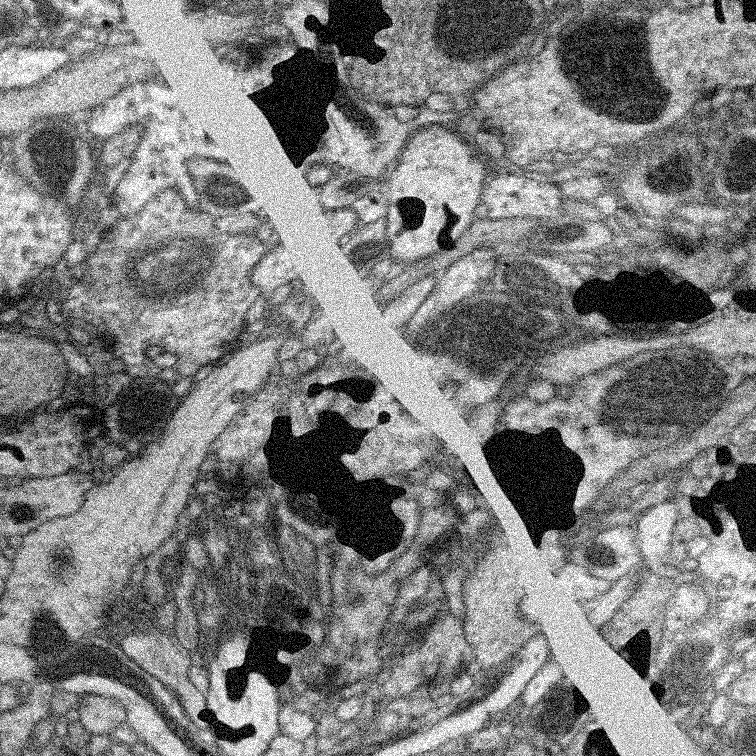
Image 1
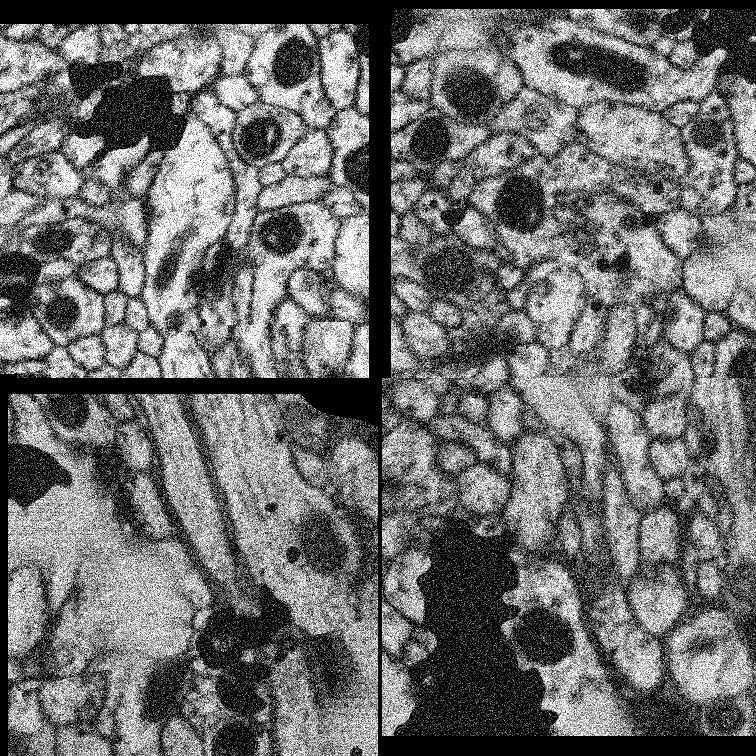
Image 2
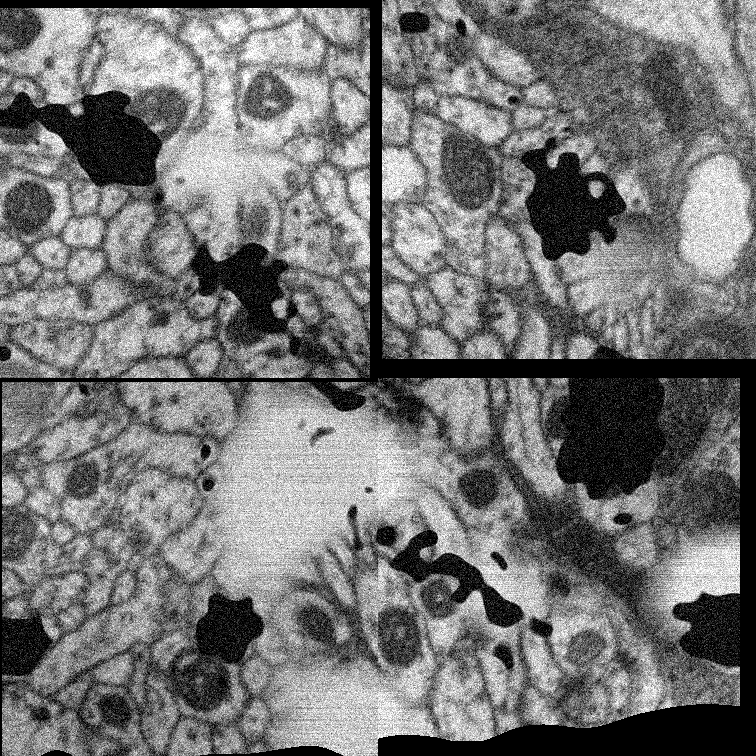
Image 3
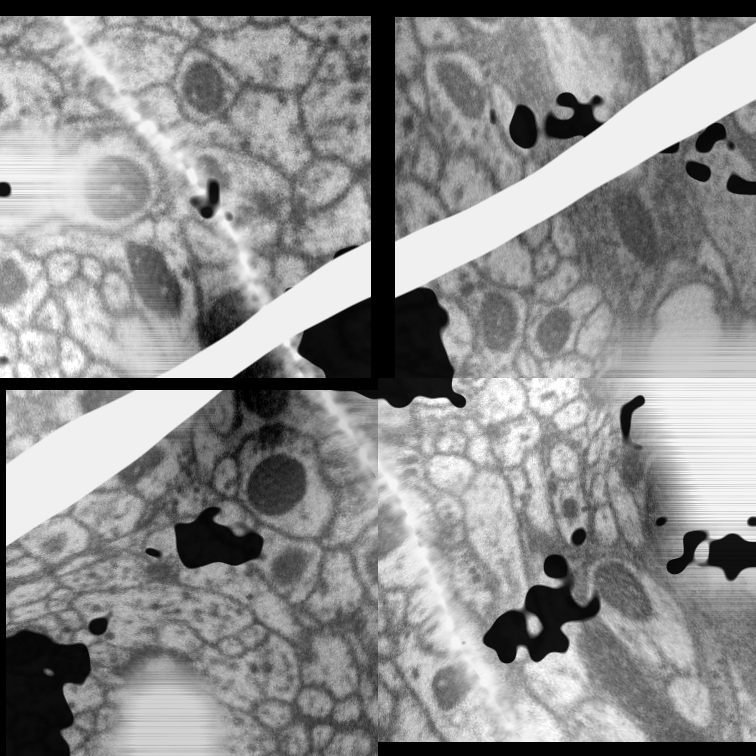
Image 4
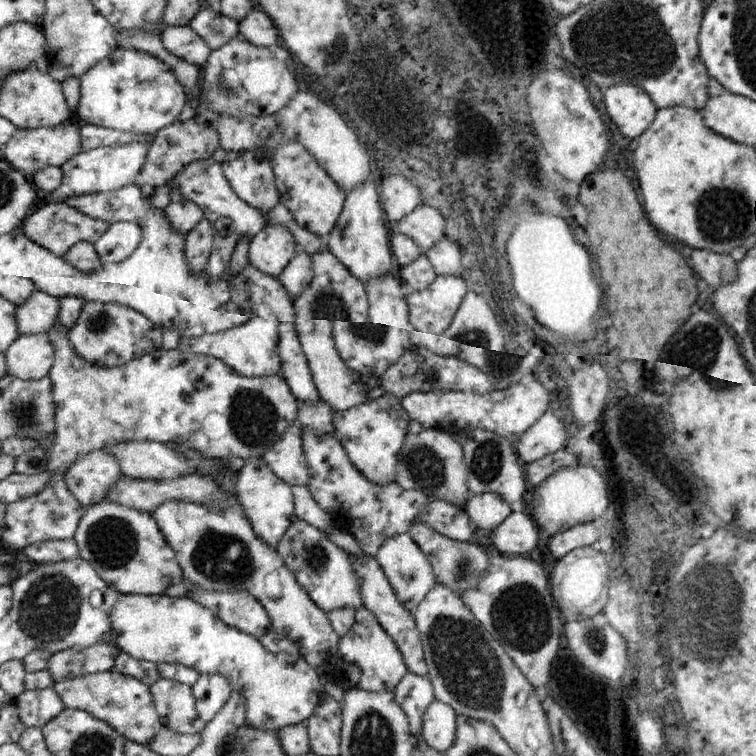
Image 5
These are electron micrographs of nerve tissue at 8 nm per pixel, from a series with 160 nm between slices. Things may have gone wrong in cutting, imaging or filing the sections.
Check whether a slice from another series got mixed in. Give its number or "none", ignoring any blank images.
1

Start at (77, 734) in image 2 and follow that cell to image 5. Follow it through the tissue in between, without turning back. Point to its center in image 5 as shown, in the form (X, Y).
(373, 433)

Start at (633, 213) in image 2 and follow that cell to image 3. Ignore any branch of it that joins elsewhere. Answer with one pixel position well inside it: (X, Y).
(154, 508)

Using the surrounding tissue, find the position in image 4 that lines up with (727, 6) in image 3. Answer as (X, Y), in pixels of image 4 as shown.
(683, 156)

